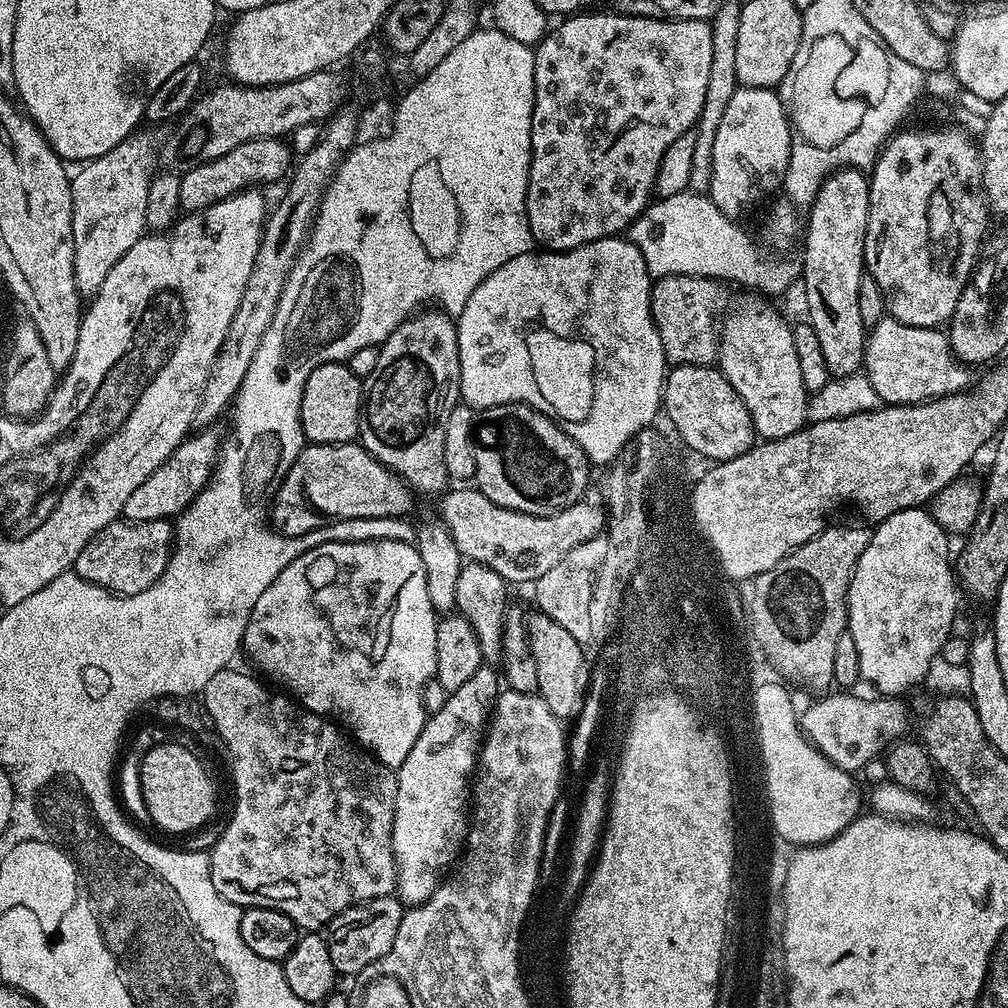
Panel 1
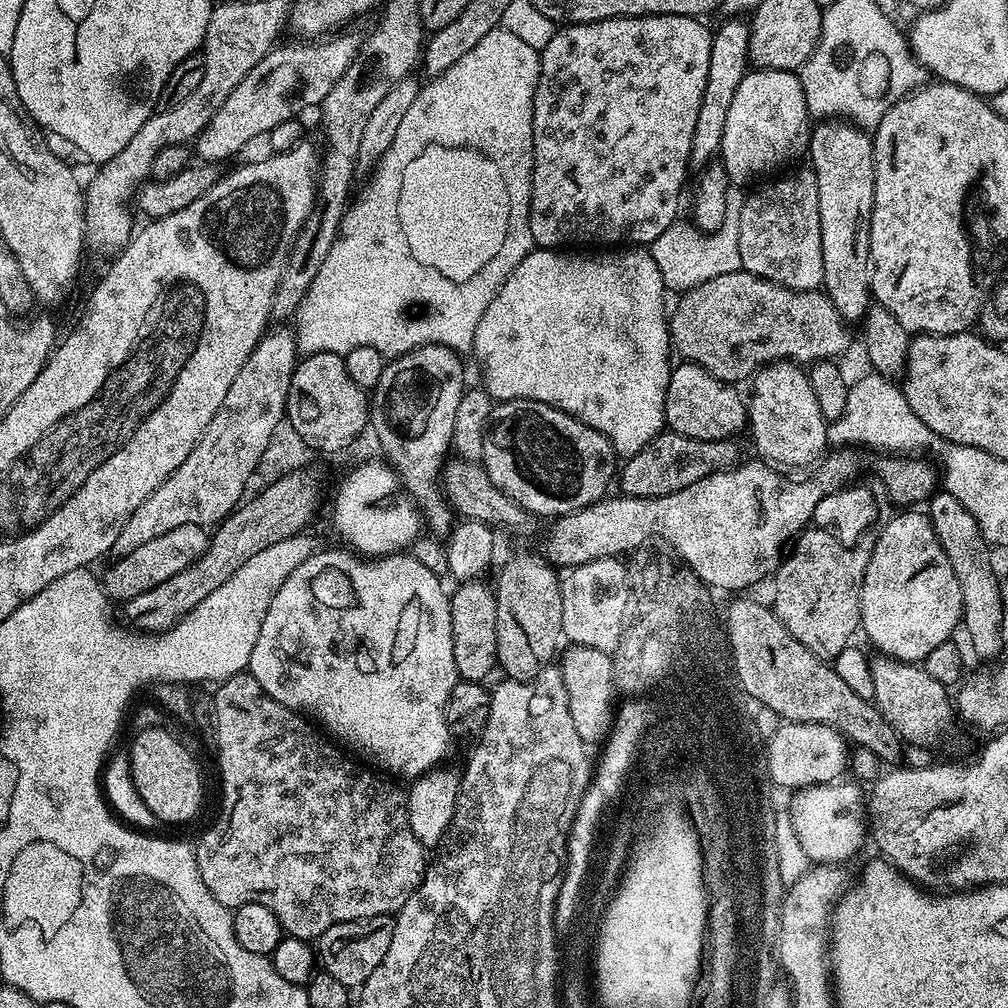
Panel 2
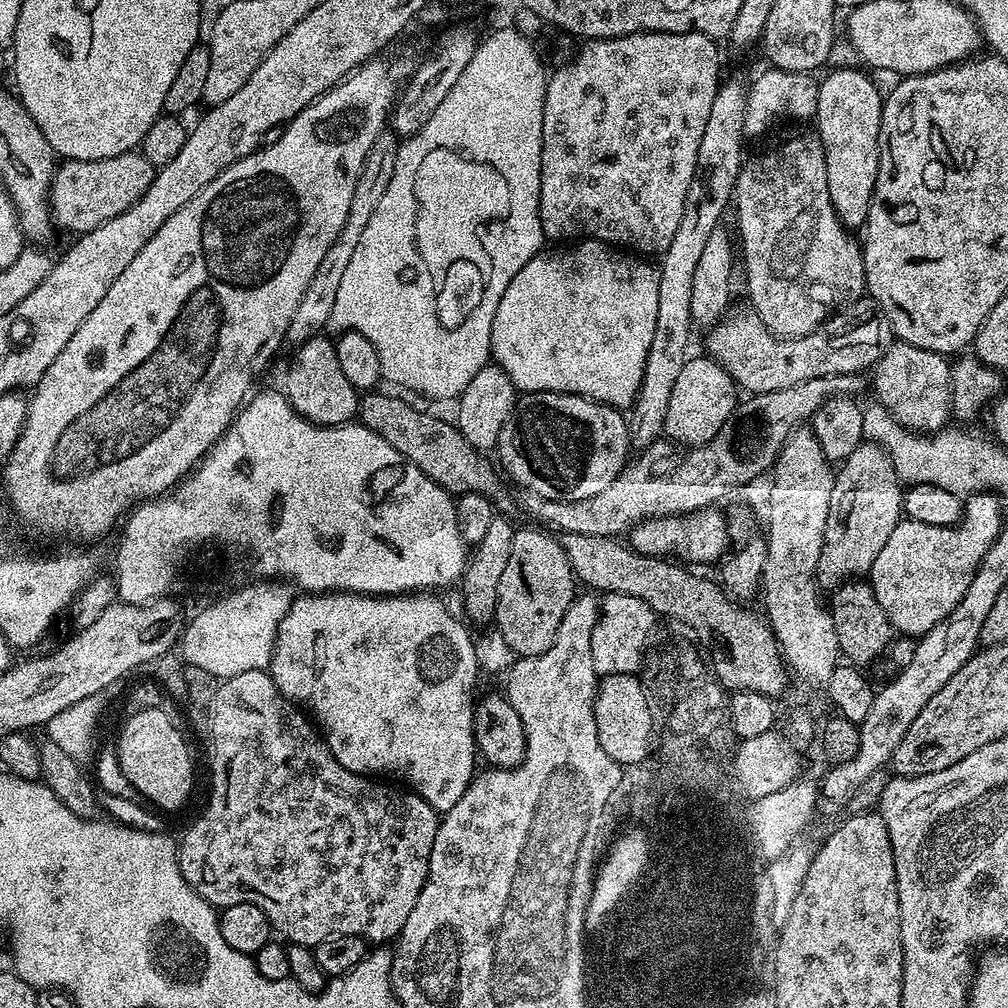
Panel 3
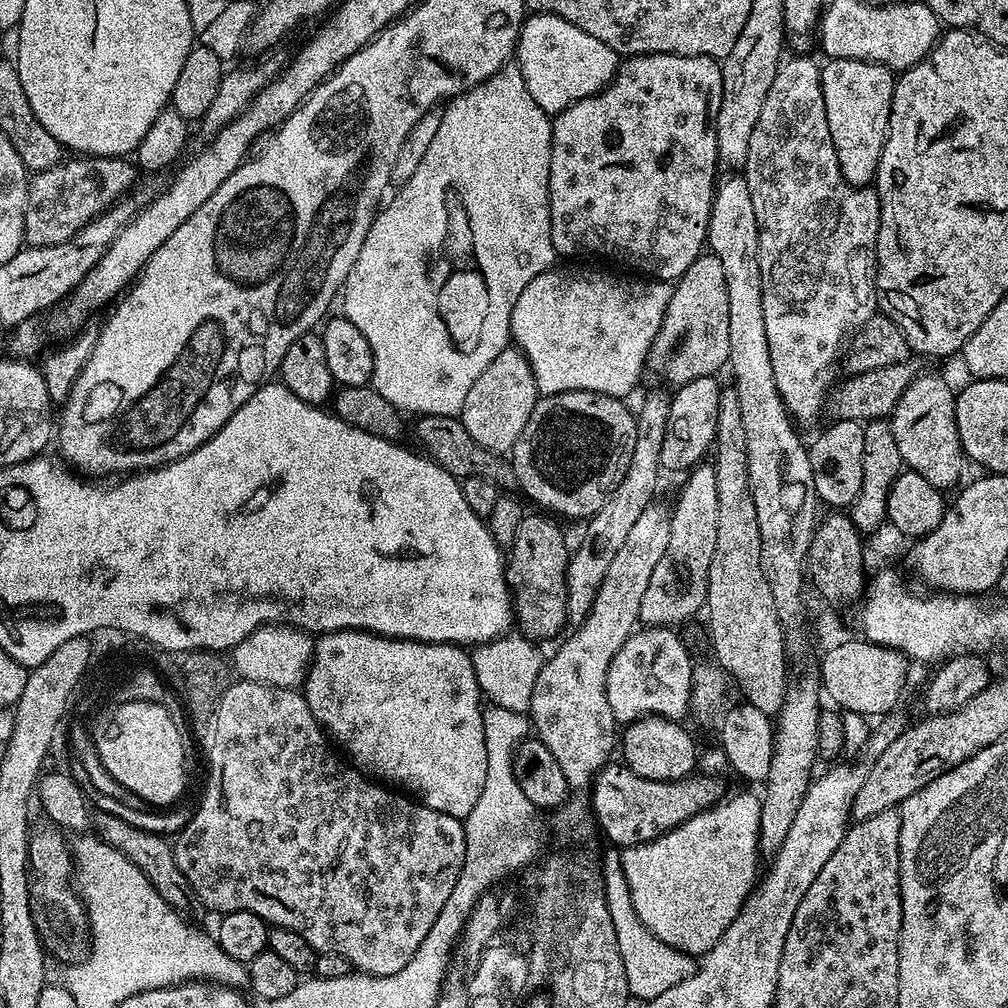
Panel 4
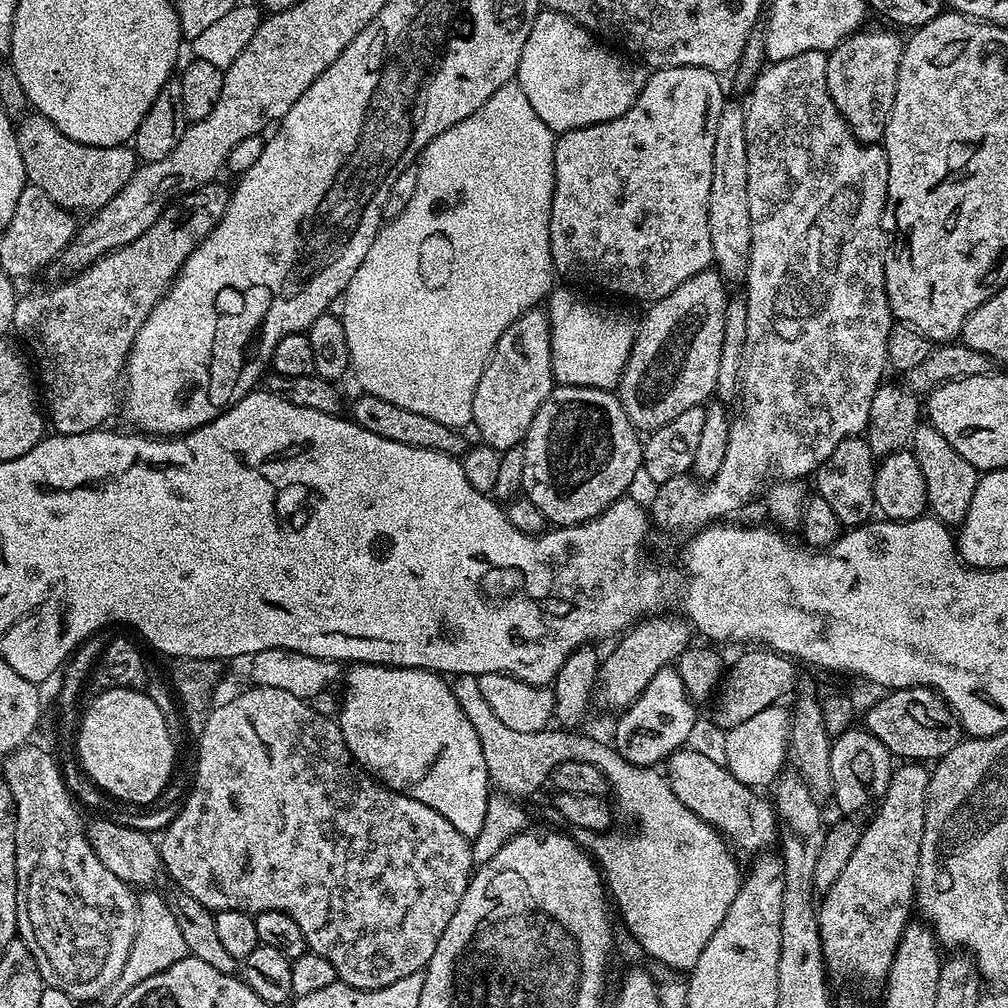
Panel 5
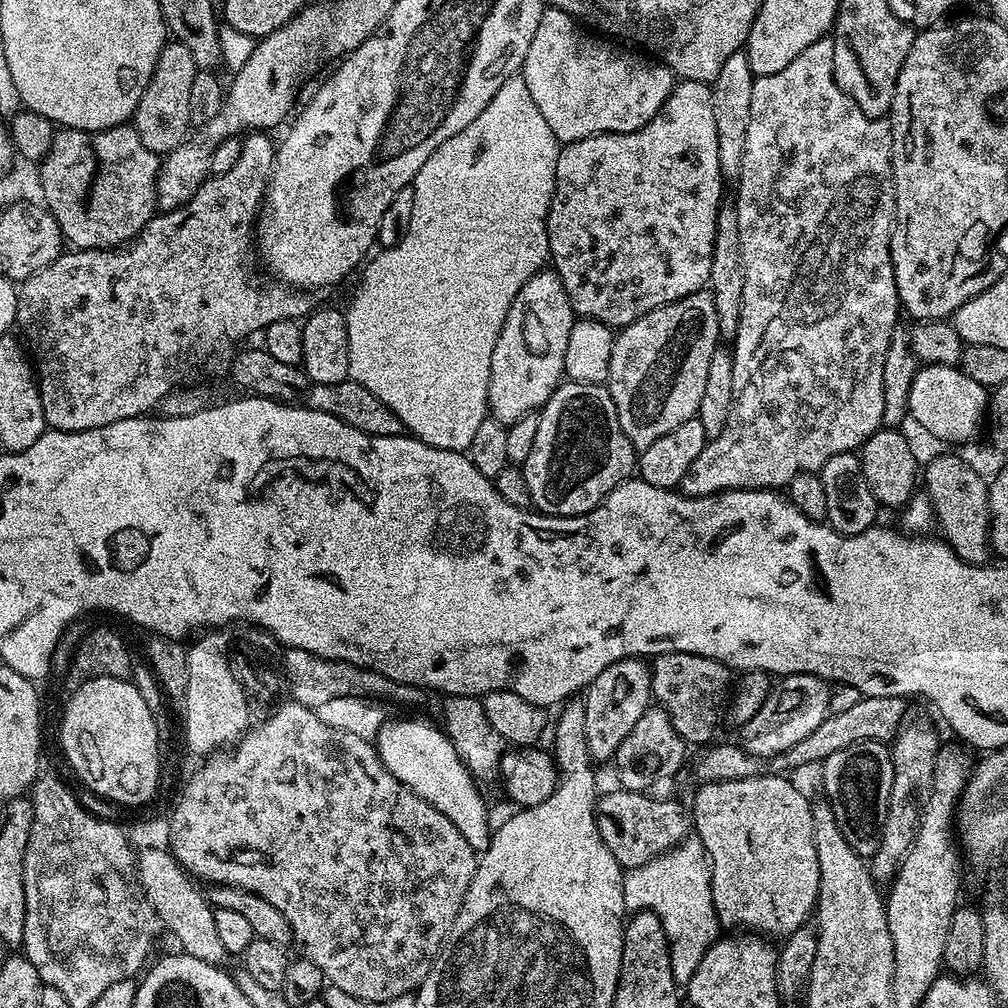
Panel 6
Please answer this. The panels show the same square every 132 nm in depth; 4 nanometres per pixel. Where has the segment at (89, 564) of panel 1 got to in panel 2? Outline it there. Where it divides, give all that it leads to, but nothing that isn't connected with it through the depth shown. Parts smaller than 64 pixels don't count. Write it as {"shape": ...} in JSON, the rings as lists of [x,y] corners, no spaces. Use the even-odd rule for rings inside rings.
{"shape":[[[177,526],[166,534],[158,534],[158,538],[150,538],[150,542],[138,546],[134,554],[113,559],[112,565],[102,572],[102,587],[113,601],[127,602],[138,594],[146,594],[146,590],[154,590],[166,578],[174,578],[174,574],[182,574],[186,566],[190,566],[208,549],[210,532],[202,526]]]}

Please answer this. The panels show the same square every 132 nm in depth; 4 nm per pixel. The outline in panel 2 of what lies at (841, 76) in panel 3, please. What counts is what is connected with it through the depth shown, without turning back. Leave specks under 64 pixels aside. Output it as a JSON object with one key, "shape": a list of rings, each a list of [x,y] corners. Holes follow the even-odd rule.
{"shape":[[[824,118],[820,124],[811,129],[808,142],[807,155],[812,156],[811,167],[816,174],[818,182],[818,214],[822,222],[822,262],[824,263],[824,283],[823,291],[834,302],[838,314],[849,322],[860,322],[864,319],[865,312],[870,307],[870,257],[868,254],[868,239],[870,238],[870,222],[872,221],[872,199],[874,198],[874,154],[872,153],[872,136],[865,129],[849,122],[844,118]]]}

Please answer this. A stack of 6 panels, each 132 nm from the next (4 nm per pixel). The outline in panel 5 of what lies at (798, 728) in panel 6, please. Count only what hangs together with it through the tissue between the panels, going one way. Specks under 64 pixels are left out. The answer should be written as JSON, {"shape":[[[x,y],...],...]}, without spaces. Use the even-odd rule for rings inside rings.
{"shape":[[[779,703],[770,705],[754,715],[752,718],[742,722],[741,725],[723,733],[724,756],[723,763],[728,772],[738,778],[746,787],[753,790],[764,790],[764,787],[775,785],[785,771],[784,765],[789,757],[788,732],[792,729],[789,709],[780,708]]]}

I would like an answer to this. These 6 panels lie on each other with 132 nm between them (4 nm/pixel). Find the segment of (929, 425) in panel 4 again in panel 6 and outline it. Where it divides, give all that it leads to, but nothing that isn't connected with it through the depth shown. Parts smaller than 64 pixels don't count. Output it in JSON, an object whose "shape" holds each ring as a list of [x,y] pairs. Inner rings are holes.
{"shape":[[[936,456],[928,465],[922,468],[922,484],[928,487],[926,499],[932,506],[935,523],[940,523],[939,535],[944,543],[949,544],[968,564],[985,565],[989,563],[993,555],[992,545],[990,543],[990,525],[992,522],[992,512],[988,509],[988,485],[987,479],[983,480],[974,469],[968,464],[963,464],[956,456]]]}

